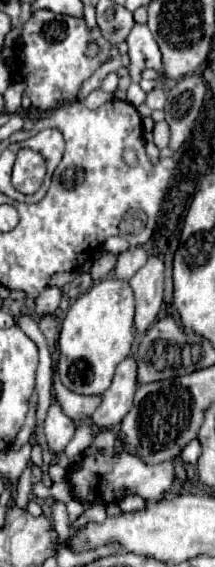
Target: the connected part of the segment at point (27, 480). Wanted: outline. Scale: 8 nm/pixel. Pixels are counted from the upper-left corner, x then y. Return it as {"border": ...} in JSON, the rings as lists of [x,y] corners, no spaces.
{"border":[[[29,460],[27,468],[23,470],[21,478],[19,478],[19,488],[17,488],[17,504],[19,508],[25,508],[27,506],[27,500],[29,500],[29,492],[31,492],[31,470],[33,470],[33,460]]]}

